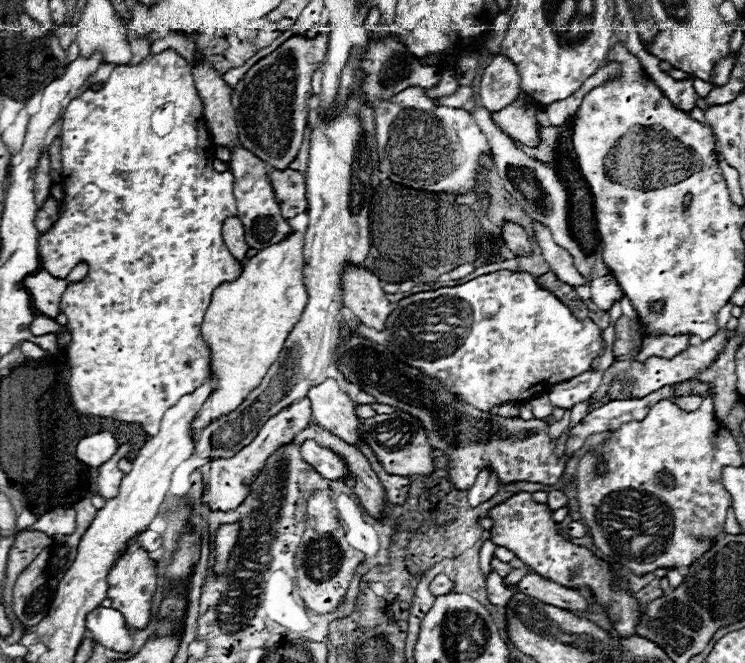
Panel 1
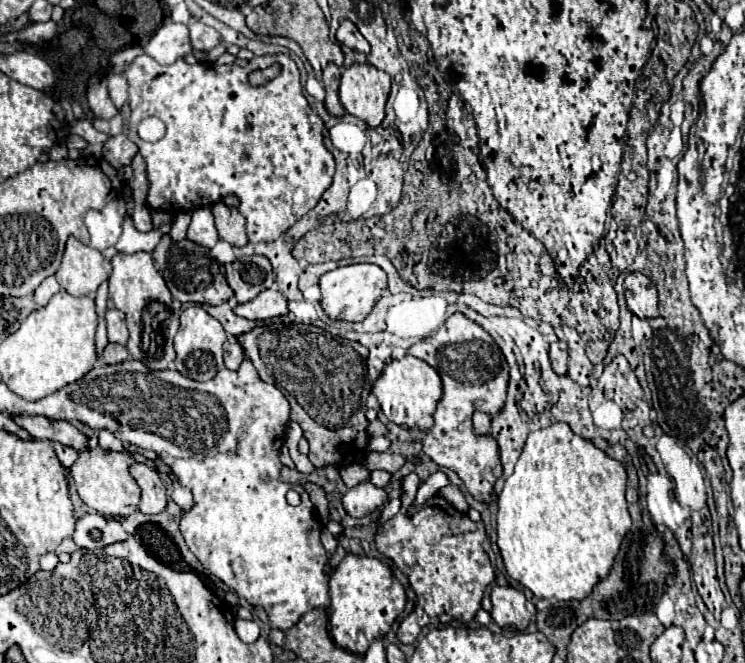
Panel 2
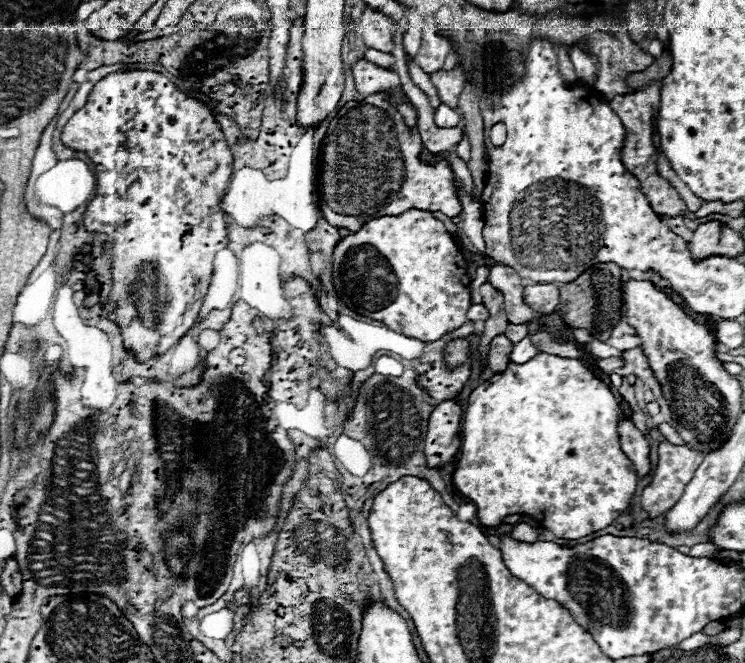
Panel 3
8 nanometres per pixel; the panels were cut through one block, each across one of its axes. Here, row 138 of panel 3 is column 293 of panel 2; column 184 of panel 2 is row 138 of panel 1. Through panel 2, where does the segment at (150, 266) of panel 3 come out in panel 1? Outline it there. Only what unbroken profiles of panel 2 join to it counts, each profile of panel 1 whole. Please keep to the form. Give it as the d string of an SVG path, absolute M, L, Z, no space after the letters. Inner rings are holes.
M164 50L160 54L148 54L136 66L116 66L110 78L104 82L100 90L86 90L78 98L74 98L68 108L64 110L64 124L62 124L62 186L64 186L64 212L54 228L40 236L38 256L44 270L48 270L56 278L66 278L70 270L78 262L88 262L90 272L88 278L80 282L68 282L60 310L68 316L68 328L72 334L72 342L66 350L70 362L70 394L72 404L80 414L94 414L104 418L114 418L120 422L136 422L140 424L150 436L158 432L160 420L164 412L174 406L182 396L192 394L208 374L208 348L200 338L200 324L204 320L204 312L210 306L212 292L230 280L236 280L242 274L242 264L230 254L222 238L222 224L228 216L236 216L236 198L234 198L234 176L230 172L218 174L212 168L216 144L206 128L204 120L204 106L200 94L194 86L194 78L188 70L184 58L180 58L174 50Z

